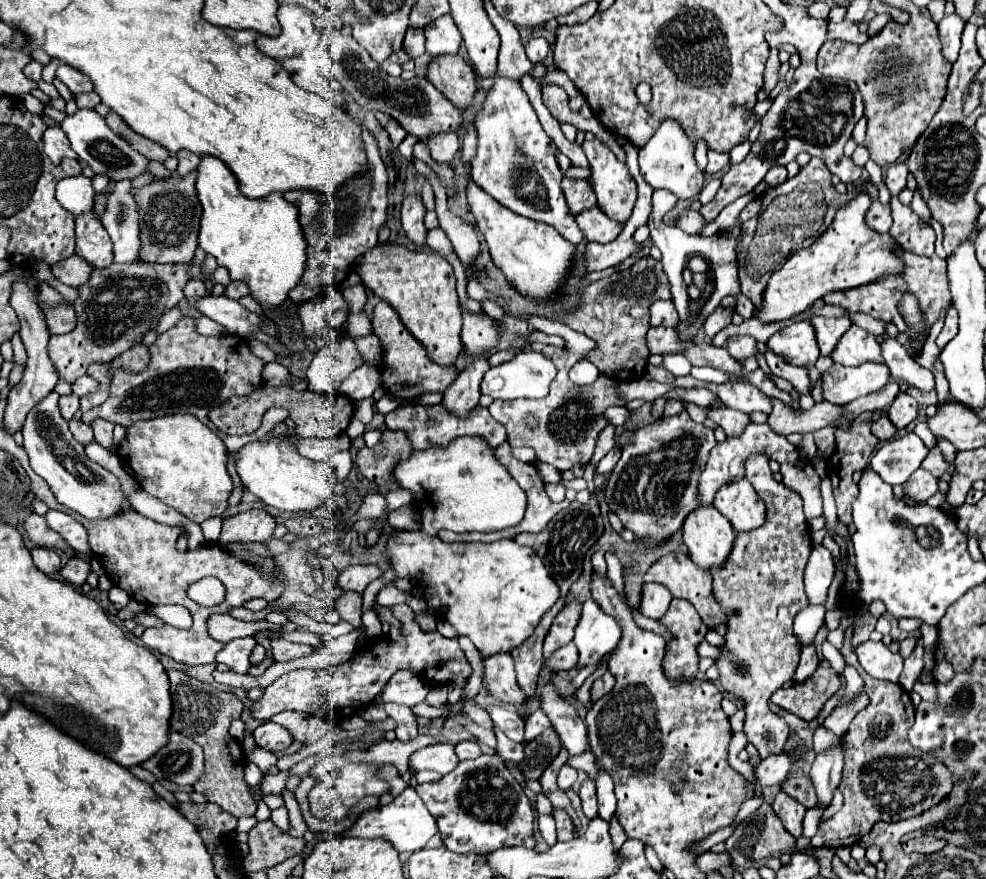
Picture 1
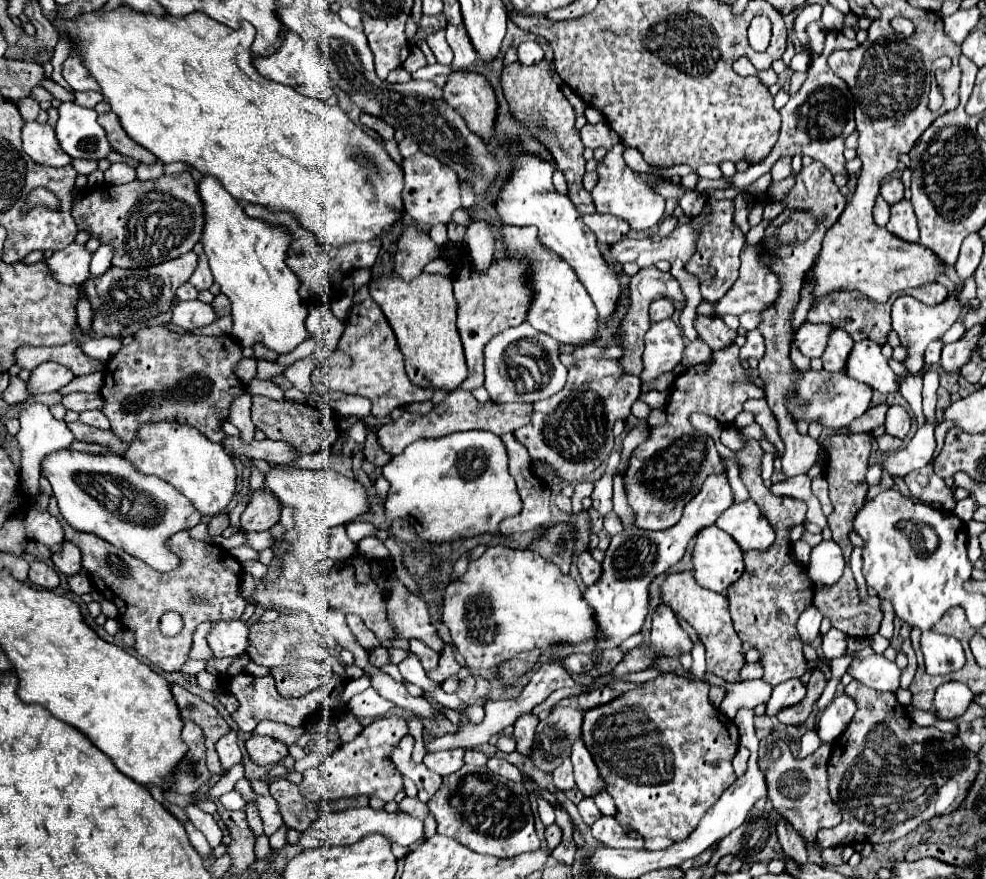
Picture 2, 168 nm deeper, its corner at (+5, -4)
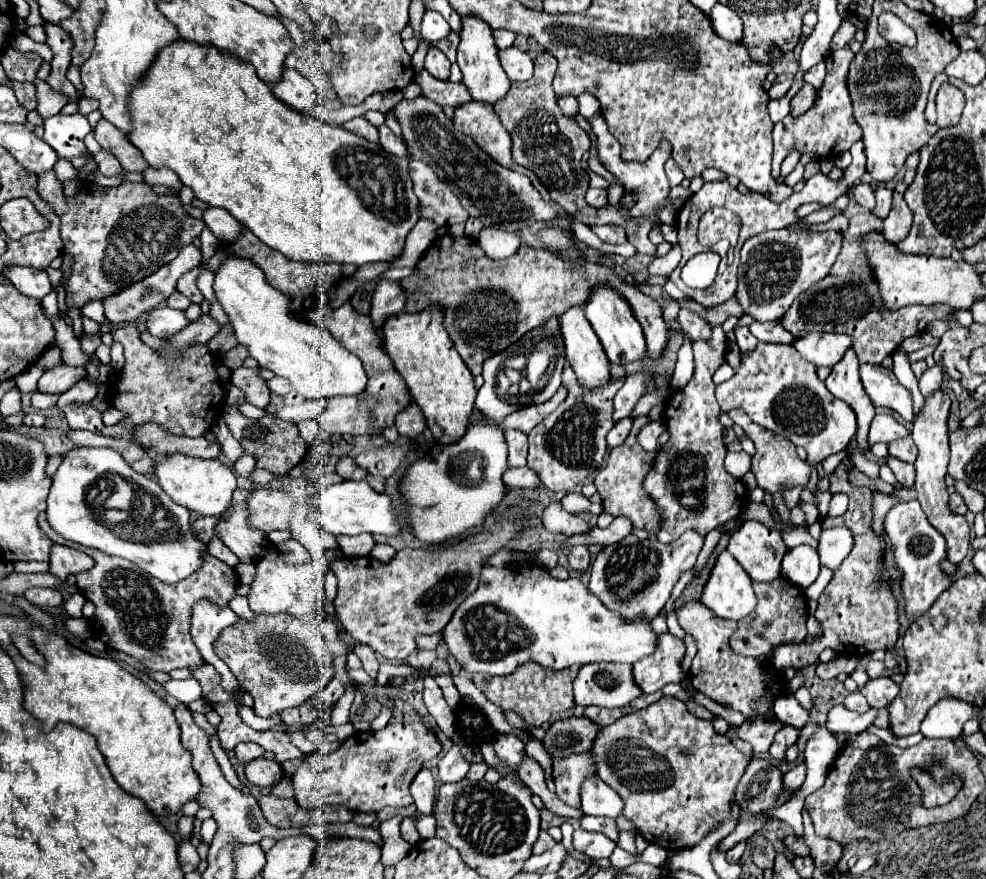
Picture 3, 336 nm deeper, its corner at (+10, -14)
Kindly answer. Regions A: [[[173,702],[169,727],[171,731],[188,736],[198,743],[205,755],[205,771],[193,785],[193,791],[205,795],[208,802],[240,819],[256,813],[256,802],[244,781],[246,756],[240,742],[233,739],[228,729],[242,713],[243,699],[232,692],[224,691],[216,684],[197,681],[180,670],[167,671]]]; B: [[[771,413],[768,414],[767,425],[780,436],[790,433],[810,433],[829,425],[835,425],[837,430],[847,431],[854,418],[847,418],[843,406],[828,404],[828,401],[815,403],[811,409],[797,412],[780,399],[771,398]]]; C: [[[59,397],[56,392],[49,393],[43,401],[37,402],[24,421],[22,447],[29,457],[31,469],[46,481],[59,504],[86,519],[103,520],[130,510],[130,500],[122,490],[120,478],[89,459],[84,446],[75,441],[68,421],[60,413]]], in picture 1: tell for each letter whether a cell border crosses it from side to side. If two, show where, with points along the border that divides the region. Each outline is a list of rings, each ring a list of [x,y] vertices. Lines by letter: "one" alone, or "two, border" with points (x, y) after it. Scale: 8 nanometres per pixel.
A: one
B: one
C: one

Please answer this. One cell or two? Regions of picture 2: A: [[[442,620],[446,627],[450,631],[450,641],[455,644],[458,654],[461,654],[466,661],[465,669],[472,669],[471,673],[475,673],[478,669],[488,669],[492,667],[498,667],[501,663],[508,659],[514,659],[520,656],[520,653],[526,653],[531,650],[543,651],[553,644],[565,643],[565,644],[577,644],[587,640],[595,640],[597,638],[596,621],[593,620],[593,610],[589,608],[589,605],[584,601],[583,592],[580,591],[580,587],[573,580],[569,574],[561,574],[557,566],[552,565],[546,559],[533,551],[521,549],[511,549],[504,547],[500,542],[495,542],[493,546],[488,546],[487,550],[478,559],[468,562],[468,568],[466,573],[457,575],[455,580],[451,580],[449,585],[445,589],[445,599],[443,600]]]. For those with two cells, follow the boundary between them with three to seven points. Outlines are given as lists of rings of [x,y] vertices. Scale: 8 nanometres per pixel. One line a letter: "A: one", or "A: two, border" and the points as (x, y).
A: one

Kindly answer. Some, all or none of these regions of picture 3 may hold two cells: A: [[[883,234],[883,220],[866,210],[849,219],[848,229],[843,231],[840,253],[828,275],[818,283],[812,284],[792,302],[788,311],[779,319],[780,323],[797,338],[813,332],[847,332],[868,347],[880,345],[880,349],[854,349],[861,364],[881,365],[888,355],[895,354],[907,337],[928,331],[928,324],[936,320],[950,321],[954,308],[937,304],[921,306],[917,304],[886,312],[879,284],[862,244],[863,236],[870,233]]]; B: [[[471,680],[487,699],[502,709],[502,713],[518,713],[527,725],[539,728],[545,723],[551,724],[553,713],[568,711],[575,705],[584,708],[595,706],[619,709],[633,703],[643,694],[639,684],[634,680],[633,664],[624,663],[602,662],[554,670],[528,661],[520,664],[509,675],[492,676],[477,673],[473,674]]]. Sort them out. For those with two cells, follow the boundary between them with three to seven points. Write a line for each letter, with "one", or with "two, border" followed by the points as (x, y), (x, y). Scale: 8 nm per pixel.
A: one
B: two, border (580, 666), (572, 683), (575, 704)

